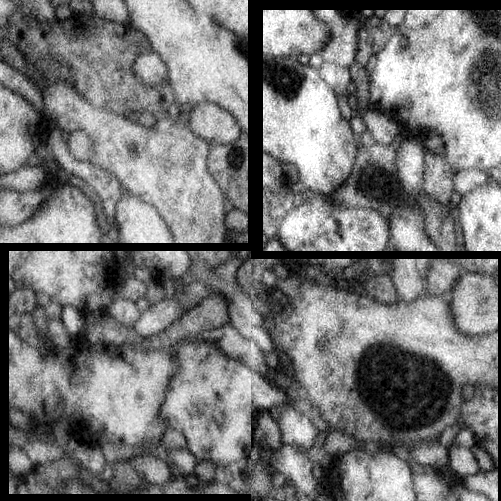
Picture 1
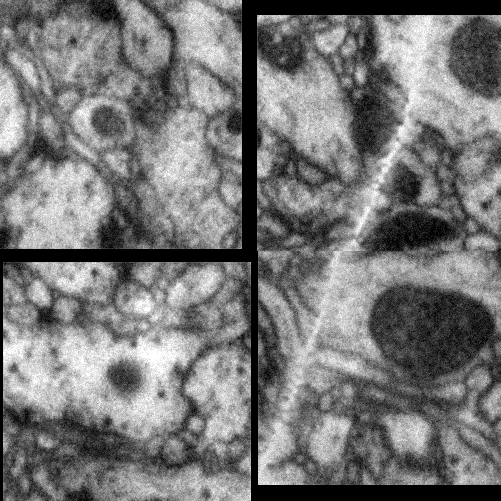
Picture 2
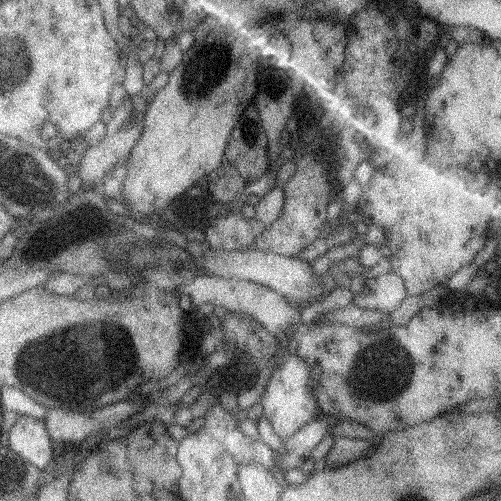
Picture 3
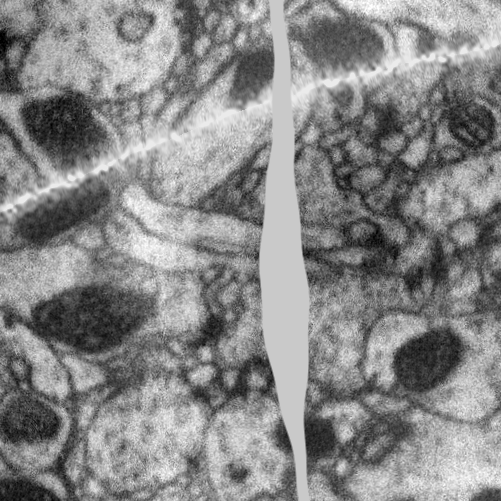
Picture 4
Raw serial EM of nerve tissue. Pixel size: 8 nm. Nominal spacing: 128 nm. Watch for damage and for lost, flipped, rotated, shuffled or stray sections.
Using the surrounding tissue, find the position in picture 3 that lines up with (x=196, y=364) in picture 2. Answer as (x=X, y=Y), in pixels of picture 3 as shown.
(x=318, y=364)

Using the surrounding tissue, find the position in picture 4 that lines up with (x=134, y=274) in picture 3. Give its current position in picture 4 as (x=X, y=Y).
(x=171, y=236)

